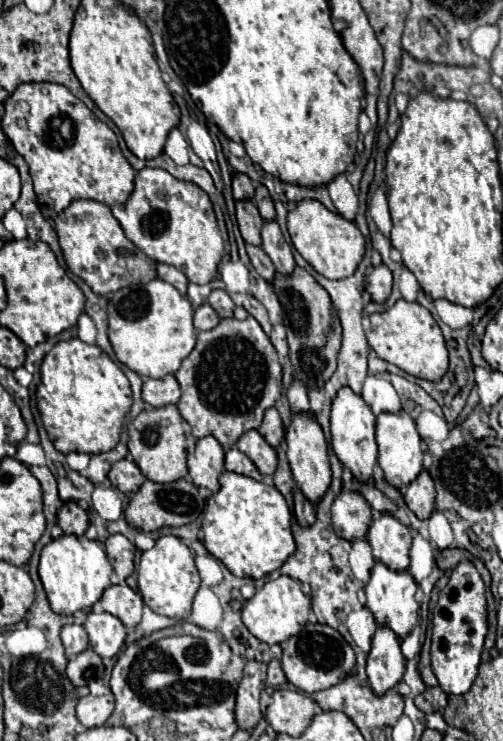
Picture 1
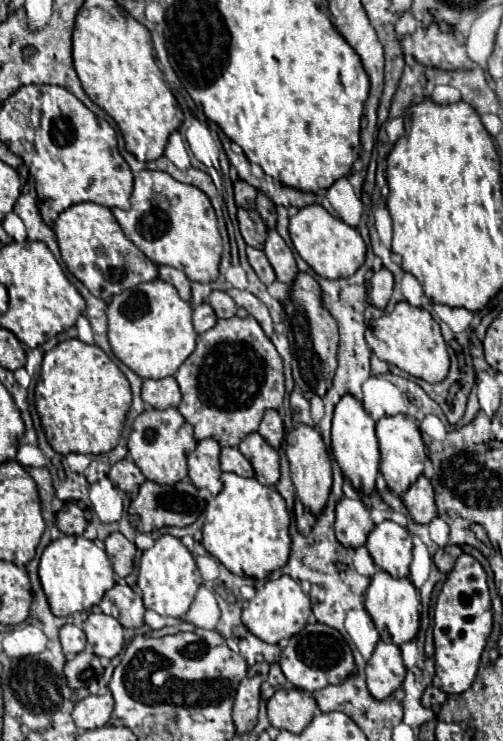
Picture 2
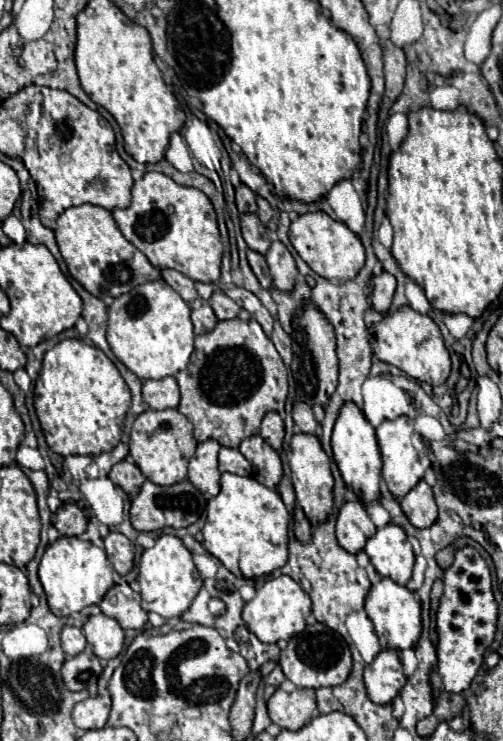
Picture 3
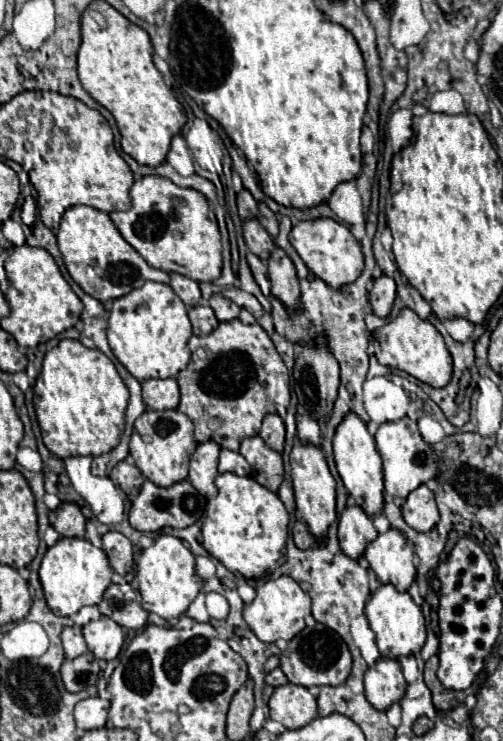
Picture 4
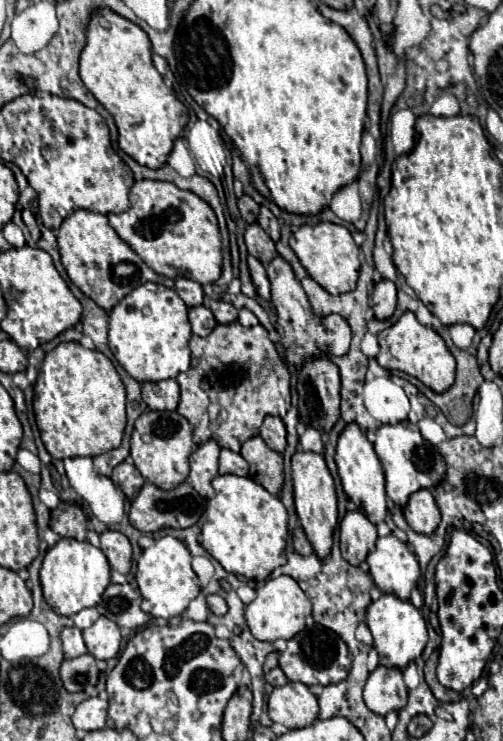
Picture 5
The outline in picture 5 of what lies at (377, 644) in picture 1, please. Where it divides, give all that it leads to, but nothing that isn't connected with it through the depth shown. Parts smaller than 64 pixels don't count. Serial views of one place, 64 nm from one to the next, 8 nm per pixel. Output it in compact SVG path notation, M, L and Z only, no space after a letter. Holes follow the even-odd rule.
M378 666L374 672L370 672L364 686L364 702L380 716L386 716L388 712L400 712L408 702L408 690L404 686L402 672L384 666Z

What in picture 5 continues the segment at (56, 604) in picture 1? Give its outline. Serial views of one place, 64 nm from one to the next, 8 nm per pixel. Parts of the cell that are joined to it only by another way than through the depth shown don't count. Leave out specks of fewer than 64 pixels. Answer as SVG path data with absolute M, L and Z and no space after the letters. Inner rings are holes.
M62 538L46 552L40 568L40 582L50 608L60 616L72 616L84 608L96 606L102 600L102 594L110 584L110 566L104 552L88 540L78 542L72 538Z

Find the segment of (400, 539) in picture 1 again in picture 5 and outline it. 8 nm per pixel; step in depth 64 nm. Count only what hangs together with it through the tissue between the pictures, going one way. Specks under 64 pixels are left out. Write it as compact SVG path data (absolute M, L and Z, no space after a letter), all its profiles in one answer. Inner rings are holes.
M388 534L386 538L378 538L376 542L376 550L368 554L366 558L368 566L370 566L370 576L374 580L374 584L388 594L394 594L400 600L408 600L410 592L416 588L418 580L420 580L420 566L416 556L408 550L408 546L404 542L400 542L398 538L394 538L392 534Z

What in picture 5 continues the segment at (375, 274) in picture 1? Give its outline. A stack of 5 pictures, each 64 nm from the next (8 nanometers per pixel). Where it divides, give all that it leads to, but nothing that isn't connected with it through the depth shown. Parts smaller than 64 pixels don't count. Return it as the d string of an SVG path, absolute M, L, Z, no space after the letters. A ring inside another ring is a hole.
M380 280L372 292L372 310L378 320L388 320L396 308L396 286L390 280Z

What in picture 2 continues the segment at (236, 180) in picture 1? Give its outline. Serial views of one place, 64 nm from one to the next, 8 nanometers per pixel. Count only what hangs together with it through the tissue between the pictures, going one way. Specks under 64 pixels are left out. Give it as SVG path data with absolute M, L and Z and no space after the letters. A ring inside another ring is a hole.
M238 180L234 184L234 198L236 198L236 206L238 208L246 208L246 210L252 210L254 208L254 200L256 200L256 188L252 188L250 184Z

